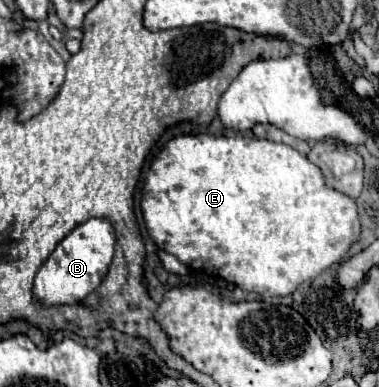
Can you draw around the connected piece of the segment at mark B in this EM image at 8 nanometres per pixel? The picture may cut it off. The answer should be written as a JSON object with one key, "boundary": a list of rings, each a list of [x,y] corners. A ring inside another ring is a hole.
{"boundary":[[[91,218],[85,224],[77,226],[67,238],[63,238],[53,254],[45,260],[41,270],[35,276],[33,294],[45,306],[57,304],[77,304],[87,294],[91,294],[107,274],[107,268],[113,260],[115,250],[115,234],[113,226],[107,220]]]}

